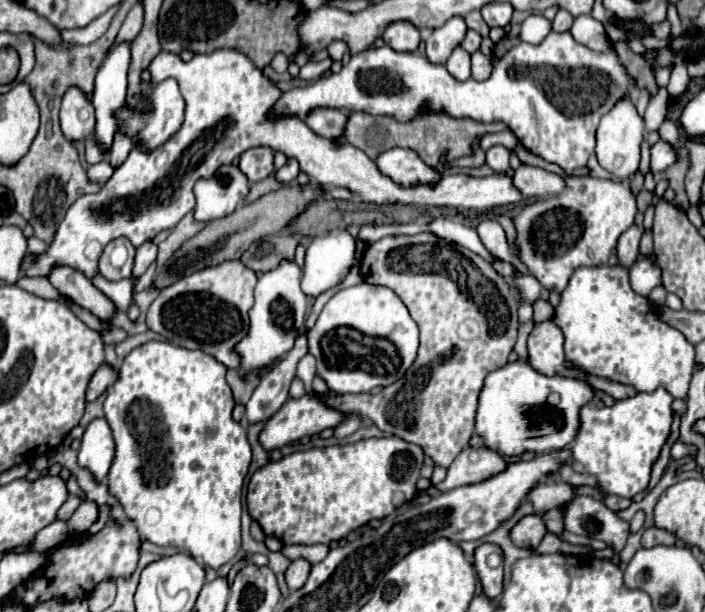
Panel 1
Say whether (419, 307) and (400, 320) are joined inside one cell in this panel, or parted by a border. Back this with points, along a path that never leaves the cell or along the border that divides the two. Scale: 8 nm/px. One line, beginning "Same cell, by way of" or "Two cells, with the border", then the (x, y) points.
Two cells, with the border (404, 375), (412, 367), (417, 357), (419, 349), (418, 324), (412, 319), (408, 308), (394, 291), (384, 286), (370, 285), (370, 283), (364, 281)

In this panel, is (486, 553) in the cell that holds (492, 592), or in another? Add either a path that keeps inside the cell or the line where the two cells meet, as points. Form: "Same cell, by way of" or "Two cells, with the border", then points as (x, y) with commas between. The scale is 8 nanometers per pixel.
Same cell, by way of (480, 559)

